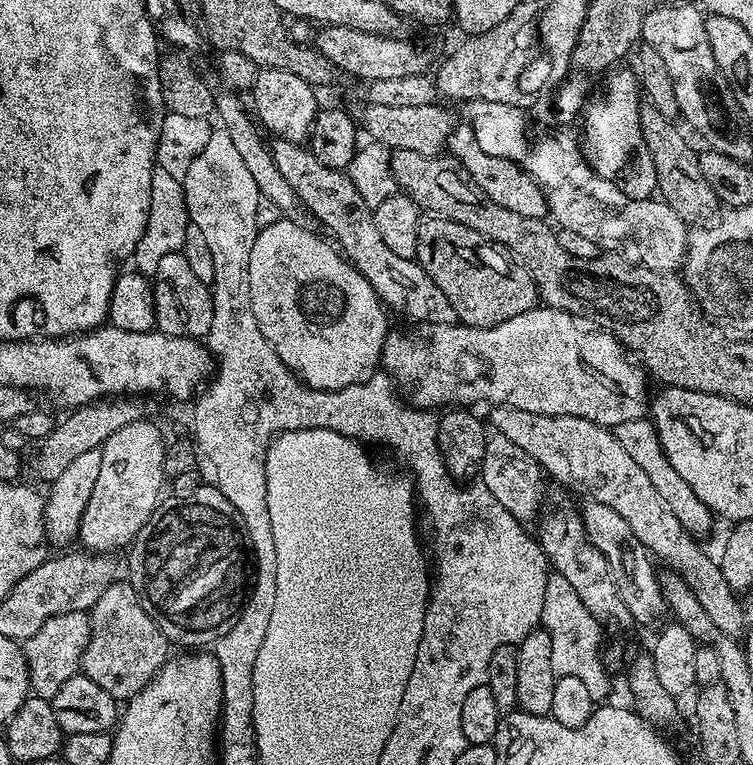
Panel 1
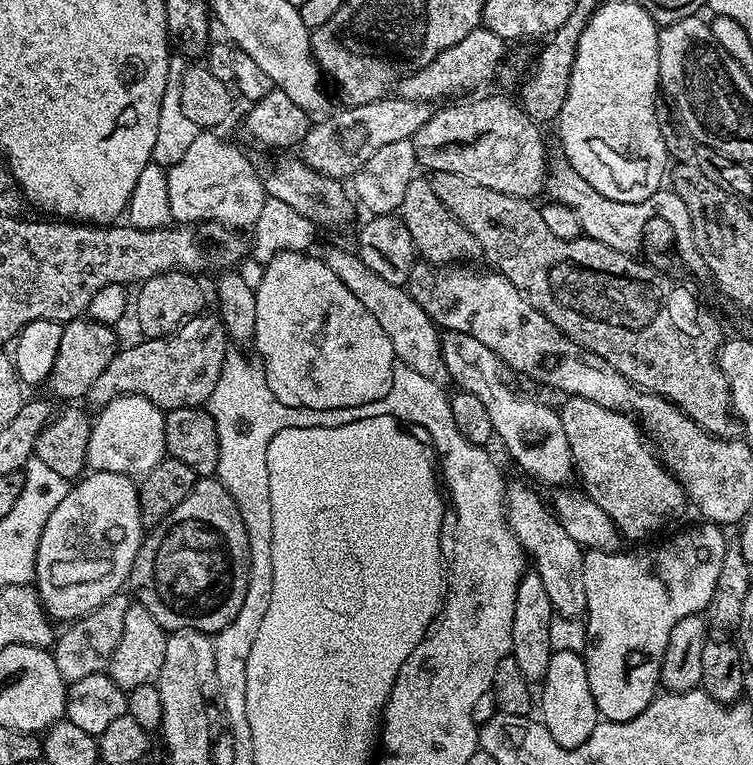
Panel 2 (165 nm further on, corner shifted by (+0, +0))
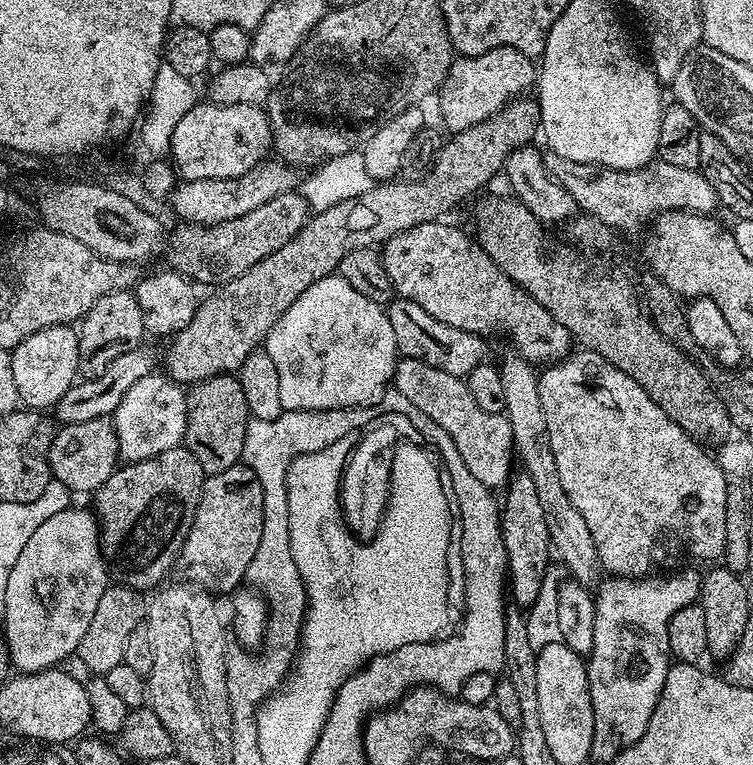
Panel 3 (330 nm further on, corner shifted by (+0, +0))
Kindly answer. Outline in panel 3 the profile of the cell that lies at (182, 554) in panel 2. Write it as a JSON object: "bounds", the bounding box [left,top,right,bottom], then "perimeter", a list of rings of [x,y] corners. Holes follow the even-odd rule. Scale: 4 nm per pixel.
{"bounds":[178,462,263,594],"perimeter":[[[241,462],[208,476],[190,534],[186,534],[186,542],[180,547],[178,568],[184,571],[183,579],[212,594],[235,593],[245,583],[250,562],[258,554],[263,525],[262,482],[258,482],[254,470]]]}

